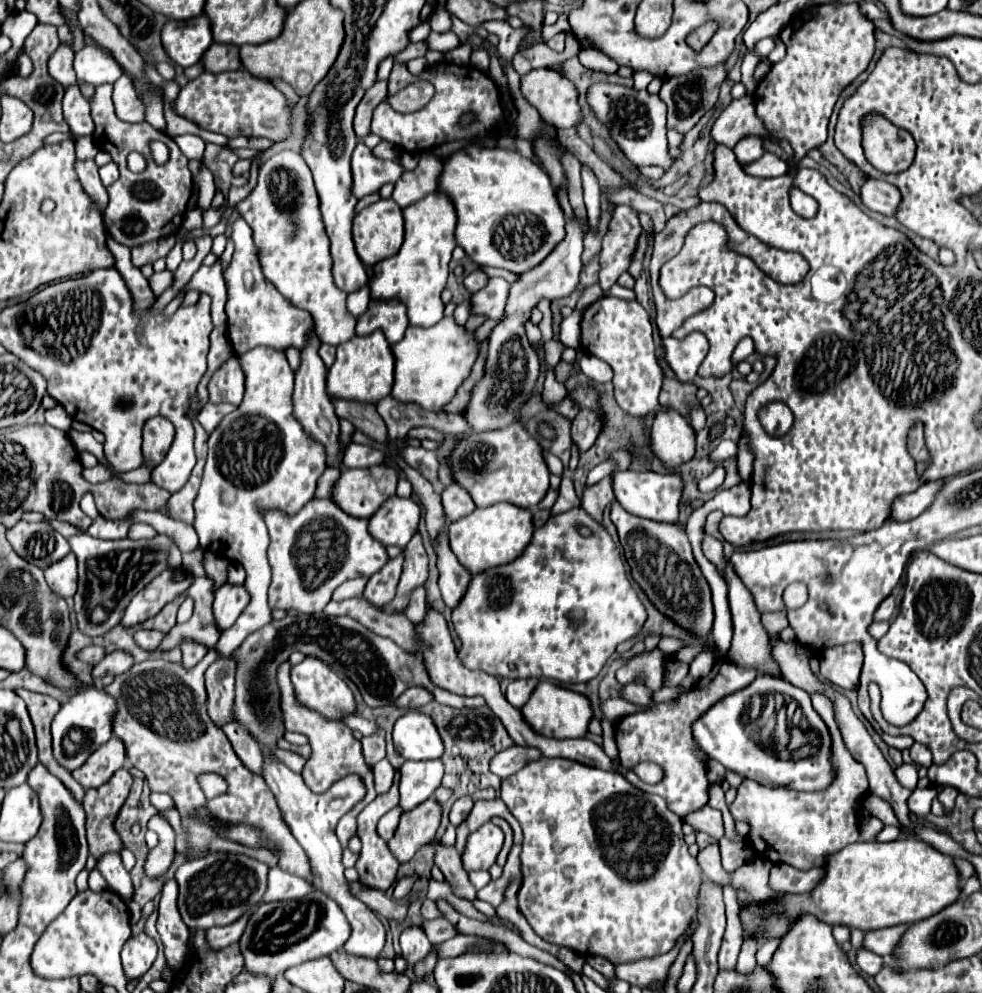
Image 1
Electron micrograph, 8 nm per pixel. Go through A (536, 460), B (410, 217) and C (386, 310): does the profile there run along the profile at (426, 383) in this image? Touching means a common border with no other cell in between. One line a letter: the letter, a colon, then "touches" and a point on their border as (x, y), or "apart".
A: apart
B: touches (426, 326)
C: touches (403, 336)

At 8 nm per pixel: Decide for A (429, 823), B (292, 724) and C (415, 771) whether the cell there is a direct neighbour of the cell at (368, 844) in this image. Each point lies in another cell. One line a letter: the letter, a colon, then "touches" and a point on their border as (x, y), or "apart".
A: touches (392, 854)
B: touches (360, 812)
C: touches (398, 787)

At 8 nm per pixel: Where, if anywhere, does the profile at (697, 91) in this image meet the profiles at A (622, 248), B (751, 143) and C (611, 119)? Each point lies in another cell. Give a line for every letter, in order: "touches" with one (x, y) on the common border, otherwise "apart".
A: apart
B: apart
C: touches (666, 110)

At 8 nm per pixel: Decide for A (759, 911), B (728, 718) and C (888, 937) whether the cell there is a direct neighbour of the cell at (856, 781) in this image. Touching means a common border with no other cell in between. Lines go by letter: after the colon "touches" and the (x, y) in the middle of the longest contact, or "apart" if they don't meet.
A: touches (839, 851)
B: touches (828, 759)
C: apart

